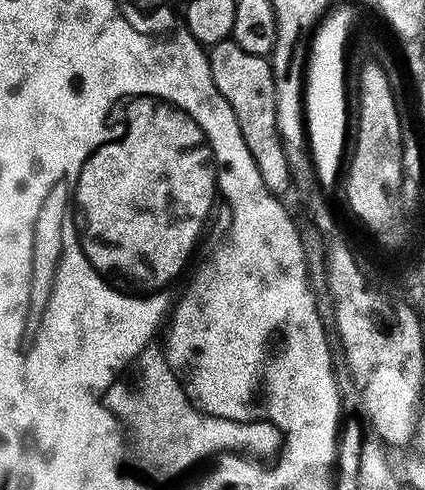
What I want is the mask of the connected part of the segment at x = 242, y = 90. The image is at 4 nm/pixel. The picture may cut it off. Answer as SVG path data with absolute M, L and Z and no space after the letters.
M230 38L212 44L206 55L214 86L218 94L226 98L230 110L234 110L234 118L238 118L242 138L250 150L250 158L254 158L254 166L258 166L262 182L266 182L266 190L270 190L274 196L283 197L284 191L292 184L292 175L286 166L286 154L282 154L282 142L278 138L278 126L274 122L276 95L269 61L258 54L242 50L242 46L238 46Z

